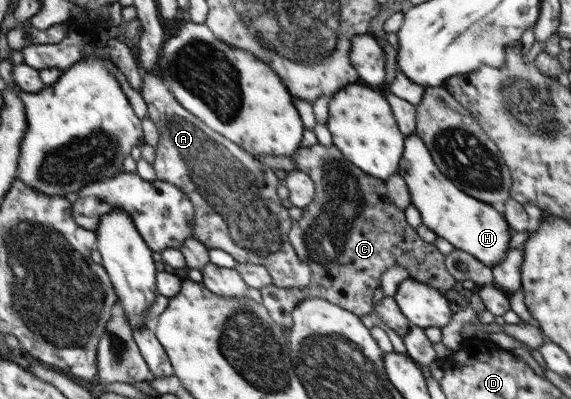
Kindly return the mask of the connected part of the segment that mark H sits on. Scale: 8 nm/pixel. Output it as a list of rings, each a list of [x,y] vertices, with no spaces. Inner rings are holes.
[[[416,134],[405,137],[403,156],[397,173],[407,183],[411,193],[411,205],[415,205],[420,212],[421,223],[434,231],[437,237],[443,237],[456,250],[469,253],[490,268],[506,259],[511,233],[503,213],[494,209],[492,204],[470,197],[470,194],[458,189],[454,182],[438,169],[430,150]]]

